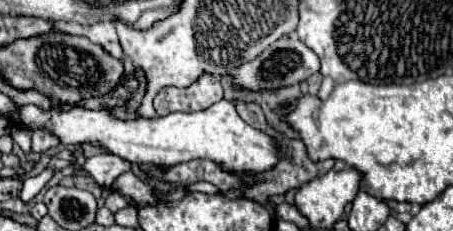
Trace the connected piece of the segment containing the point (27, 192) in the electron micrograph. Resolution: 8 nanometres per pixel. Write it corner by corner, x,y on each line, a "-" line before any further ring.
46,168
40,176
24,180
24,188
22,188
22,192
20,192
20,198
22,198
24,202
30,202
30,200
32,200
32,198
34,198
34,196
48,184
48,180
52,178
52,174
54,174
54,170

